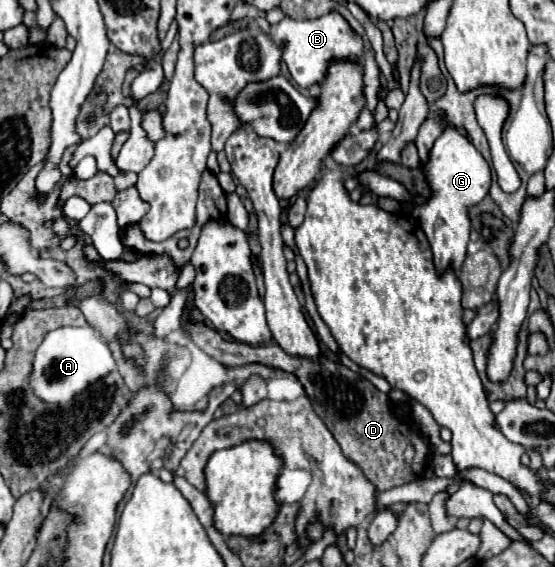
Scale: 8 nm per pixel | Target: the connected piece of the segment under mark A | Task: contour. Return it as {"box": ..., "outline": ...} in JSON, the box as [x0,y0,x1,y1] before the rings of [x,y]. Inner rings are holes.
{"box":[30,327,116,405],"outline":[[[60,327],[50,331],[42,345],[36,349],[32,373],[30,373],[30,387],[32,393],[42,399],[44,403],[56,403],[64,405],[70,403],[84,387],[90,387],[92,383],[104,379],[104,375],[110,375],[116,369],[116,361],[112,357],[112,351],[108,343],[90,327]]]}

